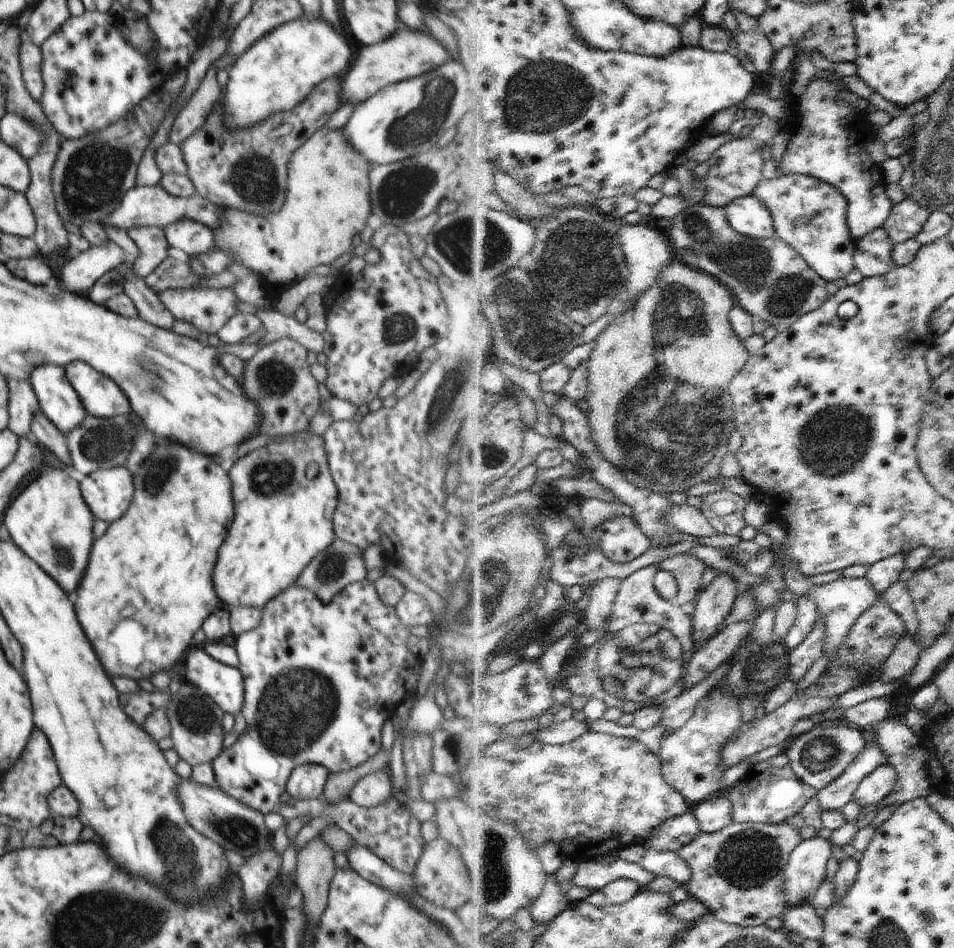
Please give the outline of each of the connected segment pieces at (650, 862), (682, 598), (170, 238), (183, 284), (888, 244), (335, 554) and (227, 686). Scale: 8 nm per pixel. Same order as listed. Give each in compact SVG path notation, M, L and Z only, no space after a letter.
M648 850L642 861L643 868L650 870L658 877L669 877L681 883L682 886L688 887L694 872L690 862L687 862L680 853L675 851L658 851Z
M679 554L676 557L667 557L664 562L659 562L661 570L674 572L677 575L678 581L681 585L680 595L672 601L673 604L680 607L690 608L696 606L701 594L702 578L706 568L706 562L700 561L696 556L688 554Z
M184 220L173 222L163 228L168 246L180 248L192 258L202 256L215 248L213 230L196 220Z
M168 256L146 276L145 282L148 288L152 288L158 295L160 290L192 287L209 276L208 272L204 275L196 274L190 262L183 262Z
M885 226L857 243L856 267L865 277L884 275L898 267L893 258L896 244Z
M340 538L335 539L334 542L323 553L318 554L300 574L300 578L296 580L295 586L300 588L308 588L313 594L316 594L316 598L320 598L322 602L330 602L332 598L336 597L336 594L340 593L340 590L344 590L348 584L362 581L366 579L366 569L363 560L363 551L350 544L350 542L344 542Z
M196 647L185 656L184 666L188 683L210 696L223 712L233 715L241 712L245 682L238 668L222 664Z

